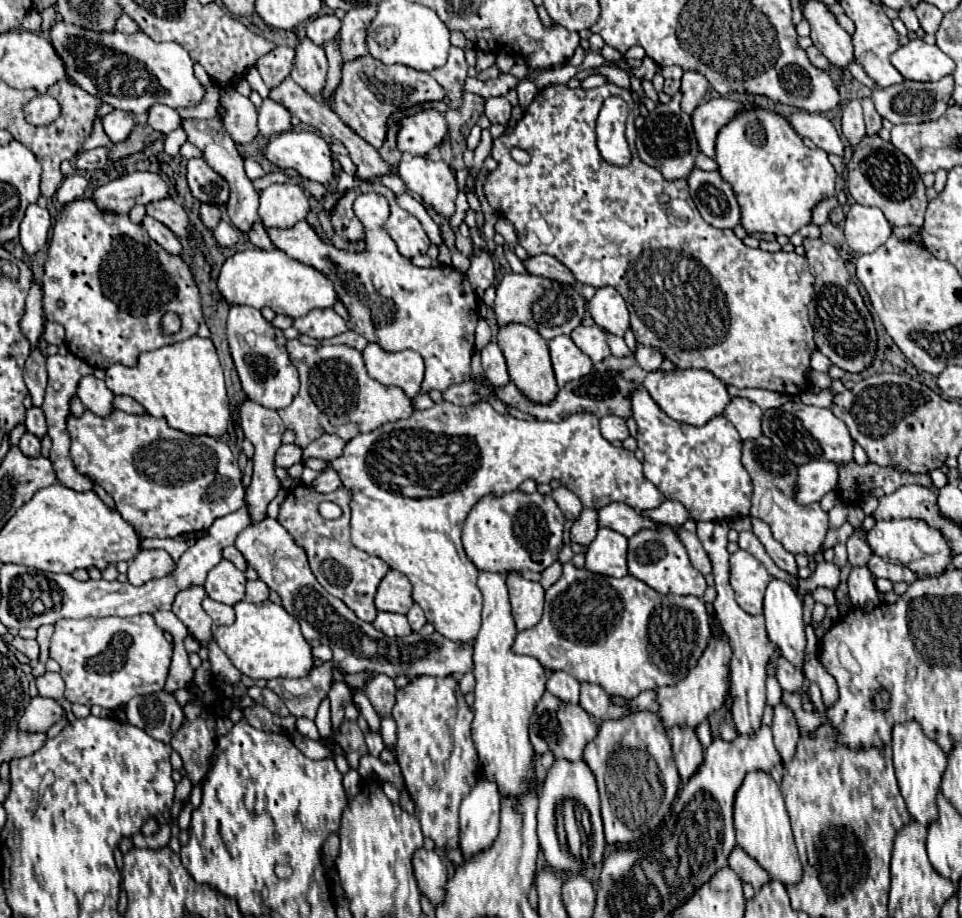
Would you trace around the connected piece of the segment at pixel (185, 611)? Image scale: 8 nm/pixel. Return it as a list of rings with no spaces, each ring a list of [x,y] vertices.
[[[190,585],[176,595],[172,611],[198,641],[212,641],[212,619],[202,609],[204,597],[206,591],[202,585]]]

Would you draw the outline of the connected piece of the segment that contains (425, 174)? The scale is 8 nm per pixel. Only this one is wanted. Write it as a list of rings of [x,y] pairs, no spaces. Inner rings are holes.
[[[408,157],[400,161],[398,175],[410,191],[418,193],[440,215],[450,217],[454,213],[454,199],[458,187],[448,163],[430,161],[426,157]]]

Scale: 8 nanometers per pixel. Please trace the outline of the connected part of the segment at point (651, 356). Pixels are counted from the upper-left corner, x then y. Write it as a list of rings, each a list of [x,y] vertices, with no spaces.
[[[636,345],[636,351],[634,351],[634,357],[638,361],[638,365],[646,371],[646,373],[652,373],[660,367],[662,363],[662,353],[658,349],[652,349],[652,347],[646,347],[646,345]]]

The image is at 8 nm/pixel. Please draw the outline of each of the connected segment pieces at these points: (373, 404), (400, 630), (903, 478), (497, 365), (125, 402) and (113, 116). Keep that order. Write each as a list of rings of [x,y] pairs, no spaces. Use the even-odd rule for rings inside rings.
[[[290,339],[286,349],[292,365],[300,373],[302,387],[292,405],[280,409],[278,415],[286,429],[296,433],[294,445],[304,449],[324,433],[350,441],[360,433],[370,433],[384,423],[412,415],[412,399],[406,397],[402,389],[384,387],[376,379],[368,377],[360,351],[348,345],[302,345],[298,339]]]
[[[380,611],[372,623],[378,631],[382,631],[384,635],[388,637],[404,637],[410,631],[410,625],[408,625],[408,619],[404,615],[398,615],[398,613],[384,613]]]
[[[850,463],[840,469],[838,491],[848,503],[858,503],[858,493],[870,493],[874,497],[882,497],[894,493],[898,487],[908,483],[916,483],[922,487],[932,485],[928,475],[898,473],[888,467],[878,467],[876,463],[870,463],[866,467]]]
[[[492,341],[482,349],[482,367],[484,367],[486,377],[492,381],[494,387],[504,387],[510,383],[506,359],[504,359],[498,343]]]
[[[114,397],[114,407],[126,413],[136,413],[136,415],[144,415],[144,407],[140,403],[136,403],[132,397]]]
[[[114,109],[106,117],[102,117],[102,123],[104,123],[104,131],[112,139],[112,143],[124,141],[130,135],[130,131],[134,129],[132,115],[126,111],[120,111],[120,109]]]

